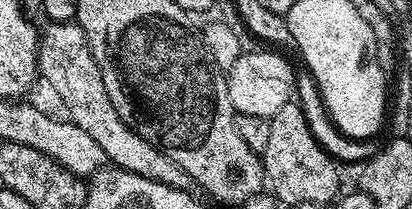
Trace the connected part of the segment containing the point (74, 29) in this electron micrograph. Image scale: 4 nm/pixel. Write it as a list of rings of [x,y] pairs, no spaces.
[[[74,21],[49,23],[46,28],[39,35],[39,75],[42,80],[49,82],[50,89],[65,102],[65,107],[69,110],[67,115],[72,123],[99,144],[106,160],[114,168],[139,173],[139,177],[171,185],[175,189],[190,190],[194,186],[192,177],[178,163],[171,161],[171,157],[167,157],[156,142],[146,139],[142,132],[124,123],[119,113],[115,113],[115,105],[111,105],[111,97],[107,97],[101,70],[87,45],[87,37],[81,26]]]

